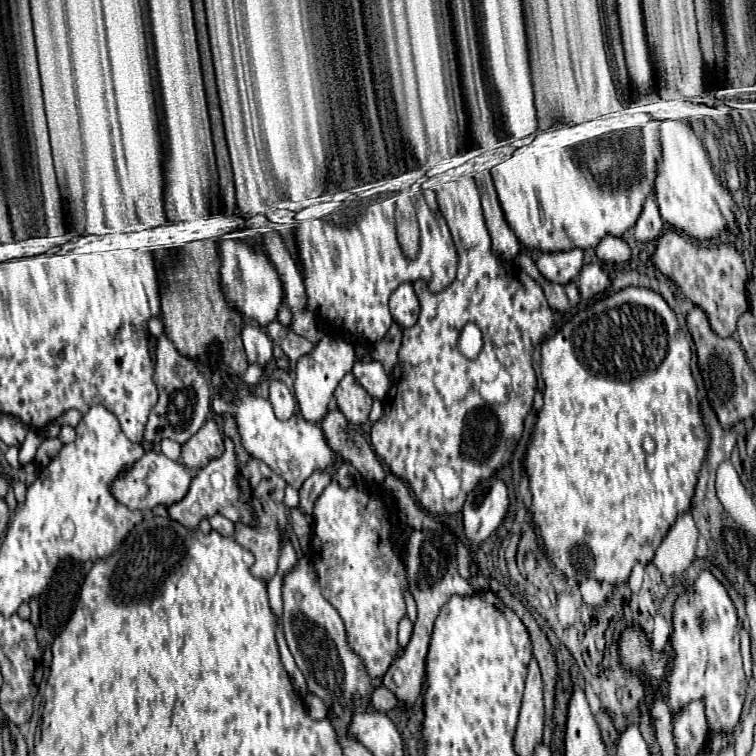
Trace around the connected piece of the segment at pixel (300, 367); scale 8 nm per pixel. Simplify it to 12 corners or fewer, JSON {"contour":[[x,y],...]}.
{"contour":[[322,337],[296,363],[294,395],[306,421],[320,423],[354,347]]}

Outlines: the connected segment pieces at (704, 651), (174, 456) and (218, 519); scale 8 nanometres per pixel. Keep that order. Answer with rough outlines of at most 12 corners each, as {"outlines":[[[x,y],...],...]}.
{"outlines":[[[710,569],[672,607],[672,715],[704,699],[732,733],[748,679],[736,607]],[[164,439],[160,451],[172,461],[180,461],[180,443]],[[220,513],[208,517],[220,535],[232,535],[234,523]]]}

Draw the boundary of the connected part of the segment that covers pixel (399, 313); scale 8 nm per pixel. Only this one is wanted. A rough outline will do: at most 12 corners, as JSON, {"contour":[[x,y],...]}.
{"contour":[[412,283],[390,297],[390,313],[402,327],[412,327],[420,303]]}

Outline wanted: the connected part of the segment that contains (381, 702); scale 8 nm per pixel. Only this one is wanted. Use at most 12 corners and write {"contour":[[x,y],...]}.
{"contour":[[380,685],[372,693],[378,711],[390,711],[398,705],[392,691]]}

